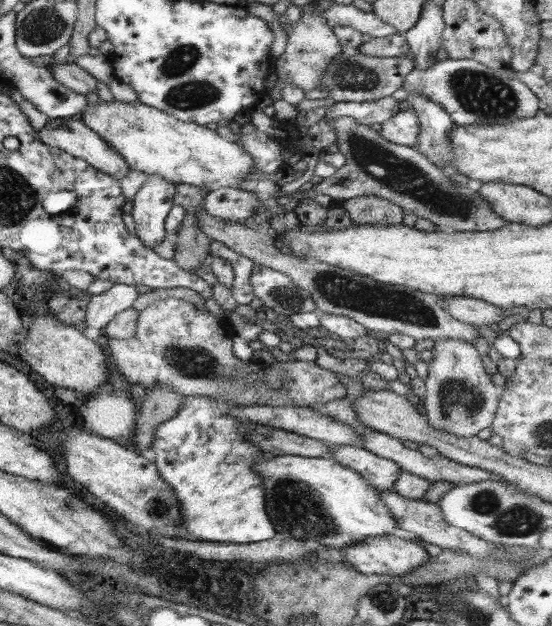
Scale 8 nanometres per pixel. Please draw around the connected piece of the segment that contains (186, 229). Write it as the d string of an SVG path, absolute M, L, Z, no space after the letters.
M195 213L185 215L176 235L173 260L187 271L194 272L194 269L201 268L209 255L212 240L199 227Z

